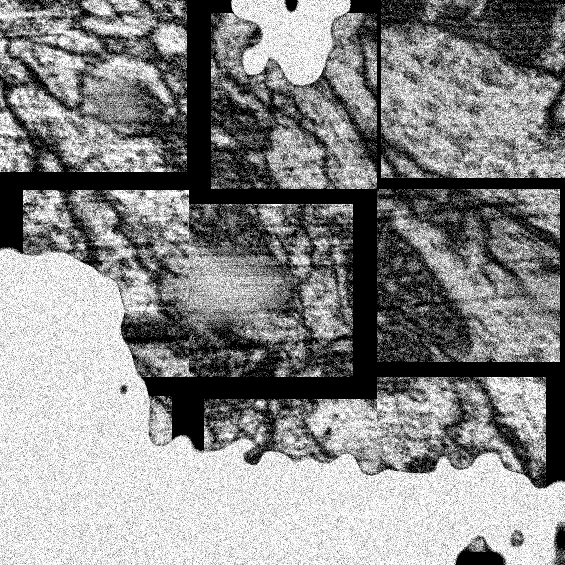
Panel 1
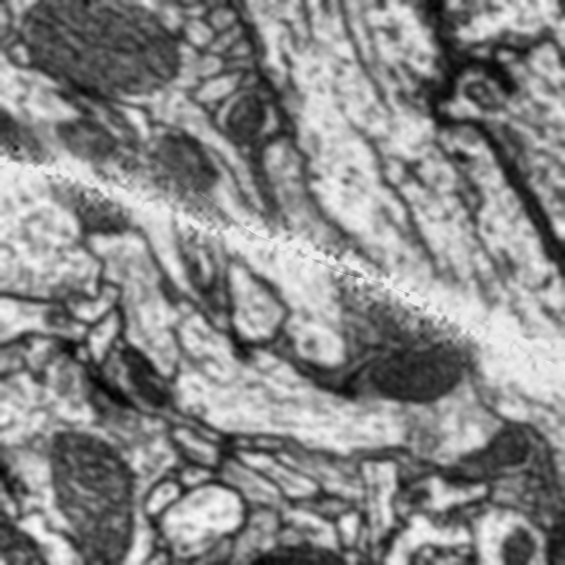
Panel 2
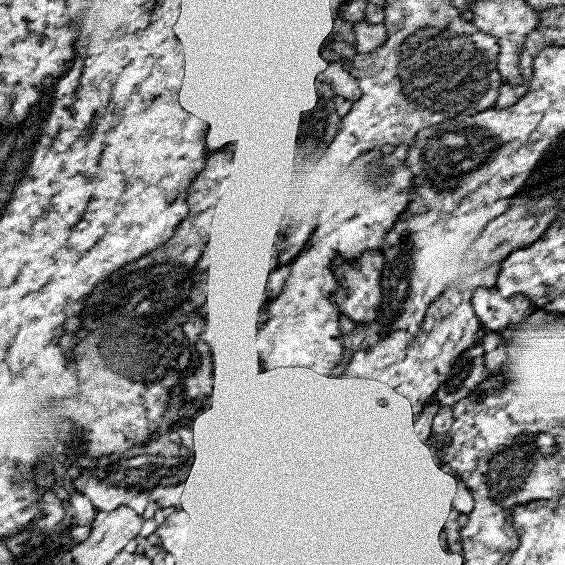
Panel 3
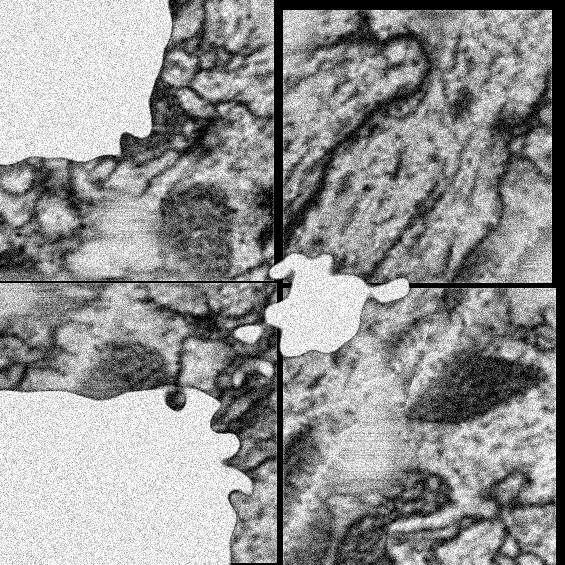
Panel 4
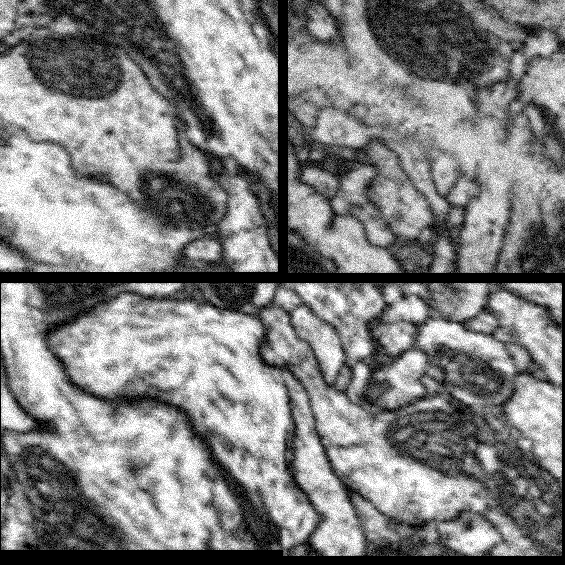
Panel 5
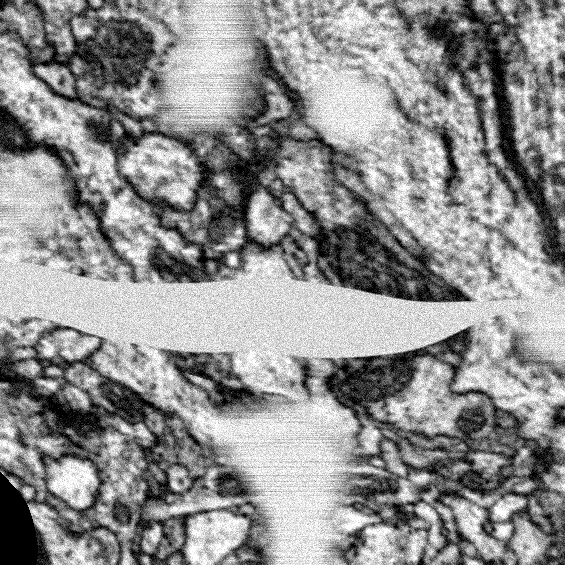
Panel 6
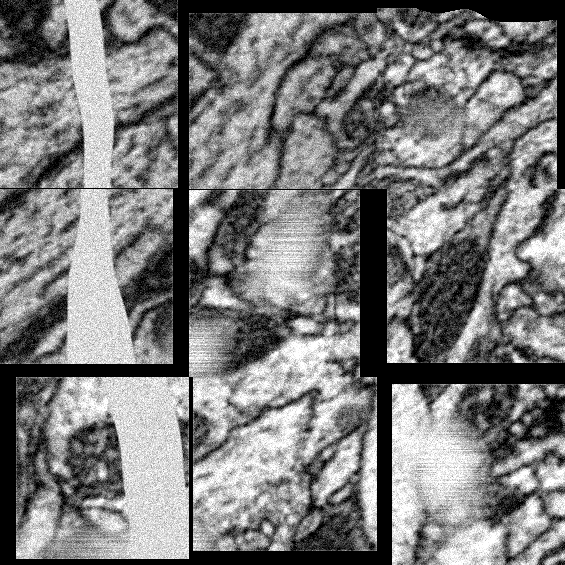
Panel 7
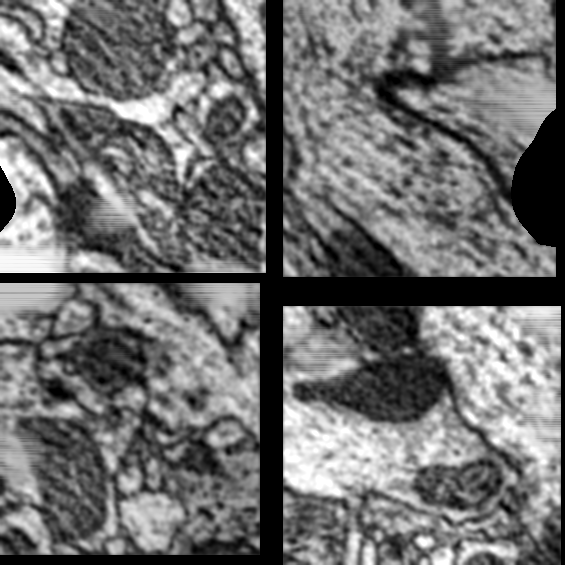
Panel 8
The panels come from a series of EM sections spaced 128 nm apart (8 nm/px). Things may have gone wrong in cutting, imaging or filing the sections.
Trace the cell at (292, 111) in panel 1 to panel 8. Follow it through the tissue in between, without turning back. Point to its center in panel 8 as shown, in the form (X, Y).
(231, 62)

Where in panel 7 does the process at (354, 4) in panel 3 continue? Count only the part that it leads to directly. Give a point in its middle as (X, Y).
(369, 30)

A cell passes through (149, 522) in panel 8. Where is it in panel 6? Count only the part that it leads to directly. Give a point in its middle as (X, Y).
(209, 537)

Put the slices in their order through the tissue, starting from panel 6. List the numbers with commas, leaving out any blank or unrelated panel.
6, 3, 2, 8, 4, 7, 5, 1

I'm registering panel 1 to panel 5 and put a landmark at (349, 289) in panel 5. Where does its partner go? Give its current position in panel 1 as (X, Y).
(83, 4)

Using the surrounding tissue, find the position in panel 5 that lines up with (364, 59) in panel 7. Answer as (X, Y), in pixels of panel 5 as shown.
(495, 333)

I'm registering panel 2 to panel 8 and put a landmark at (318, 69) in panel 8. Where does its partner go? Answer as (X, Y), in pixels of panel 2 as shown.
(323, 56)

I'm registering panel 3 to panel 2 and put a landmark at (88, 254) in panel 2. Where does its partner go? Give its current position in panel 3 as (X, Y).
(522, 252)

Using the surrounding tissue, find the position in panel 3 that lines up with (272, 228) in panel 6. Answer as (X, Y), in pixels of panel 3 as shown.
(285, 281)

